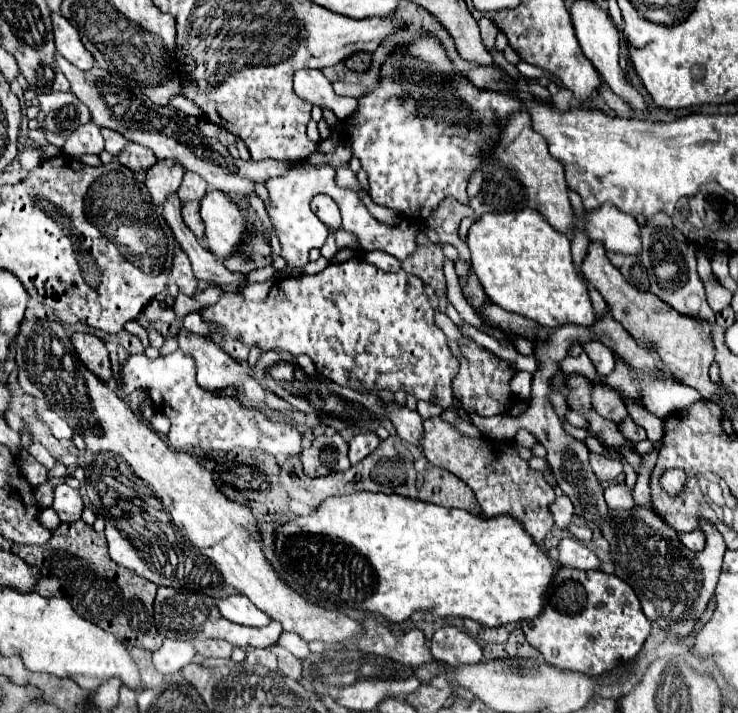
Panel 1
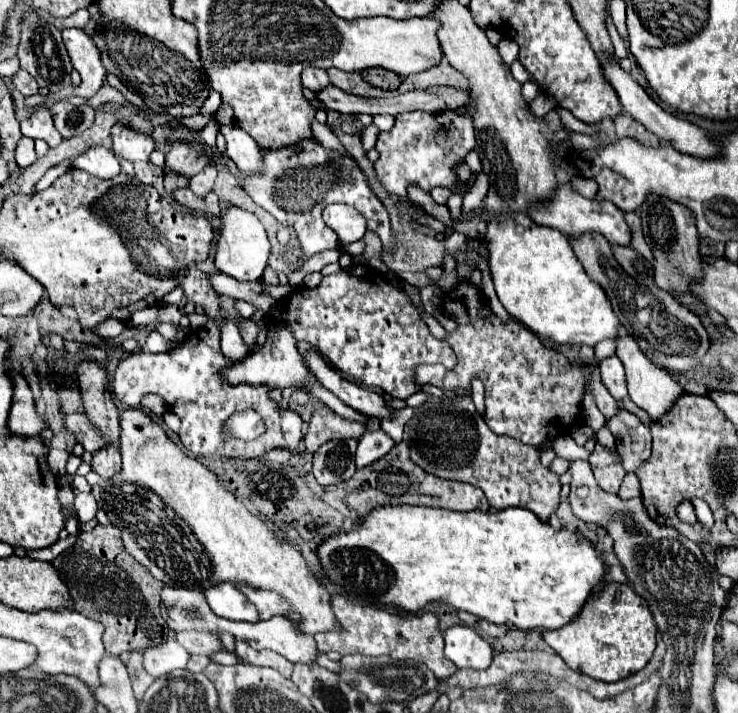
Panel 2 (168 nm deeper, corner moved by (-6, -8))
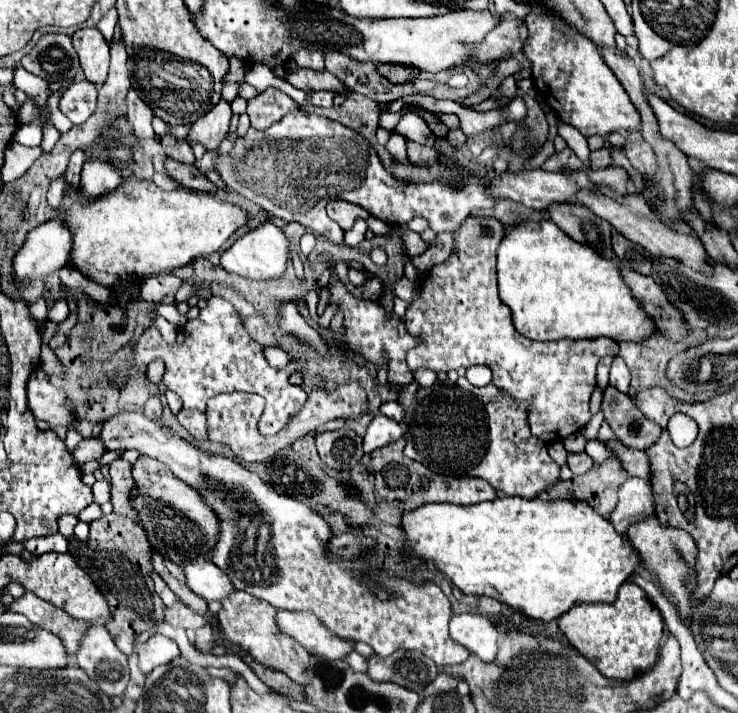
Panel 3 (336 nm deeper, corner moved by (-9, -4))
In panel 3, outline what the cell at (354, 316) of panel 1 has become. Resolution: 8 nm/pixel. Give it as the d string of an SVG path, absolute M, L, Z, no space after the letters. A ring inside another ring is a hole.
M335 275L331 277L331 301L339 303L339 311L345 315L345 331L341 335L343 343L349 343L351 347L359 349L359 353L365 357L365 361L371 361L377 367L381 367L381 363L387 361L391 385L399 385L399 387L409 385L413 381L413 377L411 377L405 357L407 357L409 349L417 347L417 339L407 333L403 319L399 319L395 315L387 317L379 303L371 303L371 301L363 301L363 299L353 297ZM383 347L387 349L387 355L383 353Z

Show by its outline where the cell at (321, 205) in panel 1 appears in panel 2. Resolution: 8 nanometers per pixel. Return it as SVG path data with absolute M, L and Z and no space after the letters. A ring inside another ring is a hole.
M326 205L322 217L324 223L336 231L342 245L358 241L366 233L366 221L348 205Z

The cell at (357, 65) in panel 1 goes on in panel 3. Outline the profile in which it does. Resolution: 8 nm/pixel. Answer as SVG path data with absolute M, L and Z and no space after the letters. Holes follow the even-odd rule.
M379 63L379 65L377 65L377 71L379 71L383 77L391 79L391 83L407 83L407 81L411 81L413 77L419 75L419 71L413 69L413 67L405 67L405 65L387 65L387 63L383 63L383 65Z

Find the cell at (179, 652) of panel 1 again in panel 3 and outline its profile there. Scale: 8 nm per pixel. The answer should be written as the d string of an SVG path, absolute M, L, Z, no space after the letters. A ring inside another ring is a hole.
M155 633L145 643L139 643L135 651L139 653L139 669L145 675L153 671L157 665L165 665L181 655L177 643L161 633Z

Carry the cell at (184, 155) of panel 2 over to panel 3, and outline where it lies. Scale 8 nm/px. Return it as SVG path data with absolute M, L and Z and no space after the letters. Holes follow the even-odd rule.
M221 99L205 117L201 117L197 123L191 125L191 135L187 141L193 145L195 141L201 141L207 151L217 151L221 139L229 131L231 121L231 103Z

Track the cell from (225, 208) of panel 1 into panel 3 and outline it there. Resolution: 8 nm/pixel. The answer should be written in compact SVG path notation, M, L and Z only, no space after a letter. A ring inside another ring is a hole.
M263 223L255 231L245 233L241 239L237 239L223 255L221 255L221 267L227 269L229 273L237 273L247 279L275 279L285 273L289 261L289 241L285 233L275 227L273 223Z

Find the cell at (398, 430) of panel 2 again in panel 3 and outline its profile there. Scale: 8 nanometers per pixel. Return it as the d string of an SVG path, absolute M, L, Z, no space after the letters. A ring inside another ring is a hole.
M387 401L387 403L381 405L381 413L399 421L403 417L403 407L397 401Z

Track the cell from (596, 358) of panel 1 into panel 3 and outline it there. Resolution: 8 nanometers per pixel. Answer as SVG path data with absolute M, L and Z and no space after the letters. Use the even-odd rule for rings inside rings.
M615 357L615 361L613 361L613 365L611 365L611 373L609 373L609 383L613 385L613 387L617 387L619 391L623 391L623 393L627 393L627 389L629 389L629 369L627 369L627 365L625 365L625 361L621 359L621 357Z

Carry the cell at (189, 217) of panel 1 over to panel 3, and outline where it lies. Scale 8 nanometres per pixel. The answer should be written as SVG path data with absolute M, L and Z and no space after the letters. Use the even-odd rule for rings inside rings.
M165 159L165 169L167 173L177 179L183 187L187 189L193 189L193 191L205 191L205 193L213 193L217 187L205 177L199 173L199 169L195 165L181 165L179 161L173 161L173 159Z

